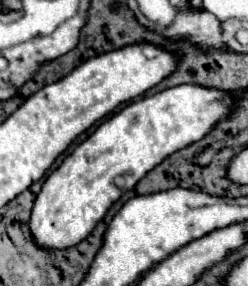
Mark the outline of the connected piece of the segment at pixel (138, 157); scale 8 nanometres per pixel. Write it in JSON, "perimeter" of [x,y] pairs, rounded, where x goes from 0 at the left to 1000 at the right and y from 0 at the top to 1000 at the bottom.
{"perimeter":[[[734,294],[677,315],[653,315],[621,336],[548,350],[484,385],[468,406],[419,420],[258,566],[185,622],[161,678],[145,685],[129,755],[121,755],[121,818],[153,867],[258,874],[323,853],[371,797],[419,762],[444,720],[500,678],[524,671],[629,573],[645,573],[669,545],[710,524],[823,483],[871,427],[887,427],[927,392],[927,336],[911,322],[863,308],[815,308],[782,294]]]}

